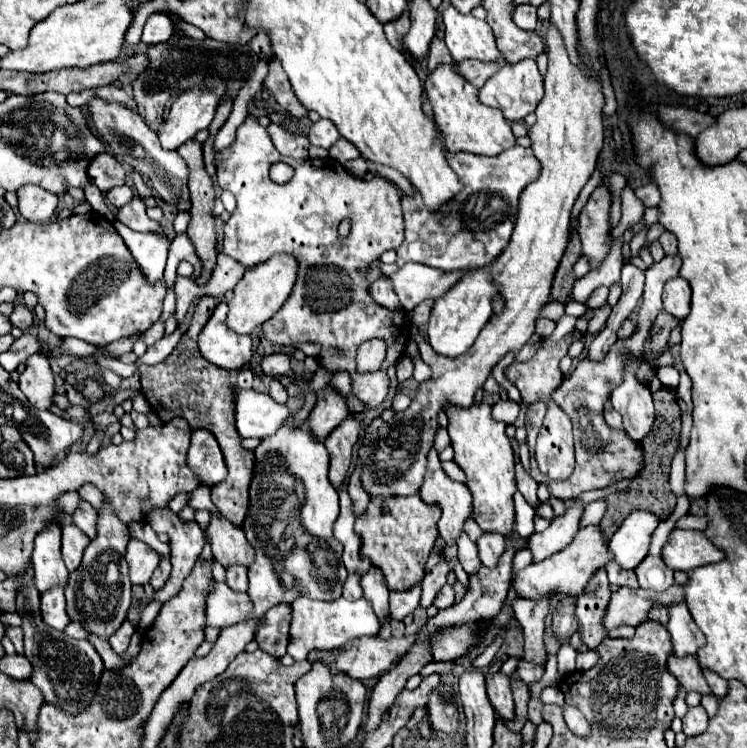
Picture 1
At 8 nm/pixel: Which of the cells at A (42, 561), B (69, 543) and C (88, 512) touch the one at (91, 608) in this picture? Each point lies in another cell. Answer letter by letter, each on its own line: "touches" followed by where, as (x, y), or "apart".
A: touches (68, 579)
B: touches (82, 558)
C: touches (96, 527)

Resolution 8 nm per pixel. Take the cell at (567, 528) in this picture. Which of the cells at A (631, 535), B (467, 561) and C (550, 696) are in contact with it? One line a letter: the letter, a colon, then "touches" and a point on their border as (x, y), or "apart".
A: apart
B: apart
C: apart

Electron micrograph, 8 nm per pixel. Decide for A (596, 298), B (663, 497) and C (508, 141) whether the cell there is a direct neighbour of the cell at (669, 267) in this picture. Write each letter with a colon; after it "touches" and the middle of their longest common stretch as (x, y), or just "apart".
A: apart
B: touches (643, 460)
C: apart

